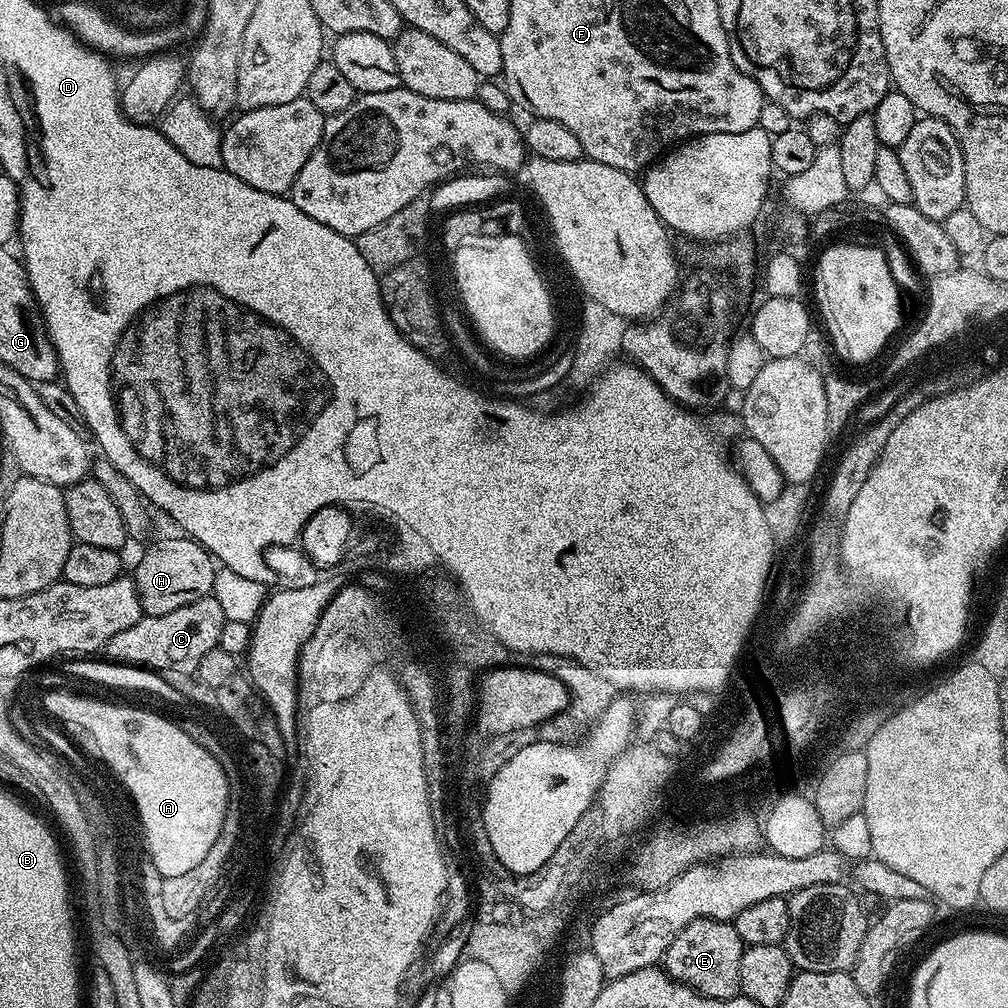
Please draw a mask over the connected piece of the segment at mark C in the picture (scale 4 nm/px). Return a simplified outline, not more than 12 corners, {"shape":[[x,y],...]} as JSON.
{"shape":[[214,596],[141,615],[104,643],[118,664],[191,677],[218,647]]}

